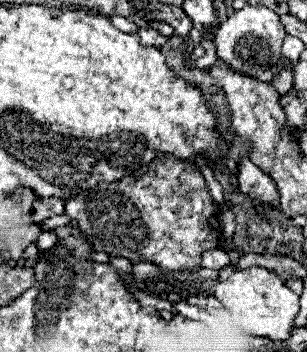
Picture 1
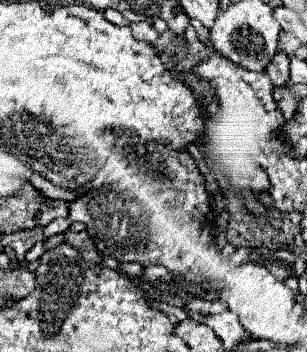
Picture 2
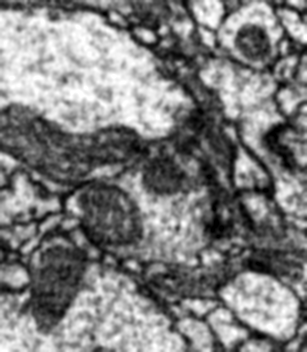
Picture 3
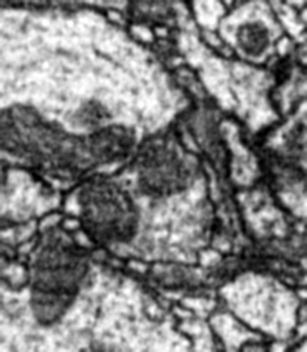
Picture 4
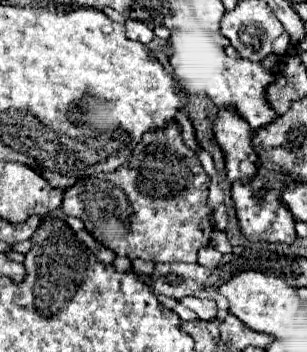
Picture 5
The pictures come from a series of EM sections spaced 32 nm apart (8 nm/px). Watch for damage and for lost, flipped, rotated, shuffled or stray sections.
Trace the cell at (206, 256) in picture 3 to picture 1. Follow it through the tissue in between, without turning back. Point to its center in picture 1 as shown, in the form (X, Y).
(217, 259)

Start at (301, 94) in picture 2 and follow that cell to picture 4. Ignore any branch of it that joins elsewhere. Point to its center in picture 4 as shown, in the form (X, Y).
(290, 92)

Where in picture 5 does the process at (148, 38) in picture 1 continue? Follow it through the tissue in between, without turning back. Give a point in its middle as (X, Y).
(140, 31)

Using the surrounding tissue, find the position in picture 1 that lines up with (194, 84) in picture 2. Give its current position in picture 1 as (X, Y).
(199, 88)

